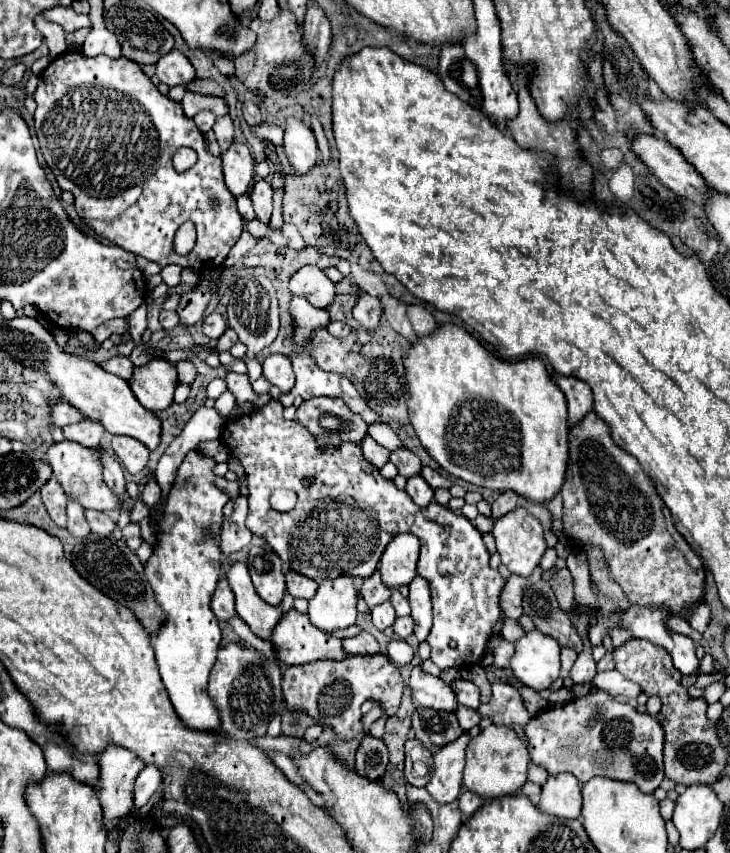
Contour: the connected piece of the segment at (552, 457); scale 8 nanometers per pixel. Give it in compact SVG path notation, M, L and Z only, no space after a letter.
M448 323L438 327L434 335L420 337L404 355L404 365L410 387L410 423L420 443L444 471L492 491L514 491L538 505L550 503L560 493L568 467L570 425L564 393L548 377L542 359L500 361L470 333Z

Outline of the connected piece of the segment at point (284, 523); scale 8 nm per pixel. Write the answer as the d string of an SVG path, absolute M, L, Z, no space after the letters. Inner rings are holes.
M272 401L260 411L252 411L236 421L226 423L222 439L232 455L240 459L248 477L250 513L246 519L246 527L252 533L262 535L290 569L316 581L334 579L342 573L368 577L376 571L376 563L380 561L392 537L398 533L412 533L420 539L418 575L424 577L432 589L434 625L426 639L432 647L430 659L440 669L472 667L482 659L482 647L488 645L492 637L492 627L502 615L500 593L506 581L500 577L498 571L490 567L490 553L482 543L482 533L472 525L470 519L450 511L444 505L438 505L436 501L426 507L416 505L406 491L400 491L394 481L384 479L380 471L372 467L372 463L366 463L360 447L354 443L340 443L340 447L320 447L316 443L316 437L310 435L310 431L304 429L298 421L284 419L284 405L280 401ZM278 487L292 489L298 495L296 507L288 513L274 511L270 505L272 491ZM450 641L454 641L456 645L450 647Z

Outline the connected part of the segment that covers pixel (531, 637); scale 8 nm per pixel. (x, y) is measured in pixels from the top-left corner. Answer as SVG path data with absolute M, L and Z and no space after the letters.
M540 631L526 633L518 643L510 669L518 681L534 691L550 689L560 677L560 645Z

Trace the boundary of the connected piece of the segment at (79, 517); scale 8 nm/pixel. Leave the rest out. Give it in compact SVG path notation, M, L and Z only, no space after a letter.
M72 501L68 503L68 531L74 537L86 537L90 533L90 527L84 519L84 509Z

